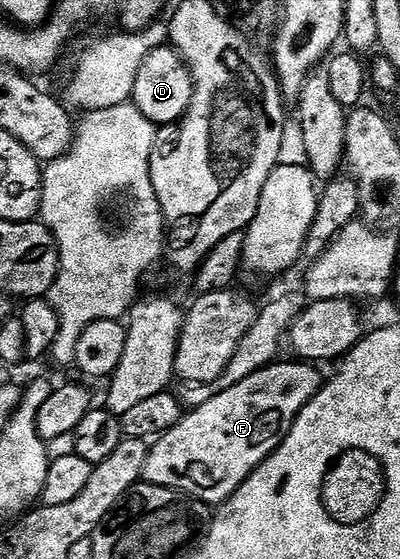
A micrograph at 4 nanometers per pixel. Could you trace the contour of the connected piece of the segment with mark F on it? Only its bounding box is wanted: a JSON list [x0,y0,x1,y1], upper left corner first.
[143,361,322,504]

